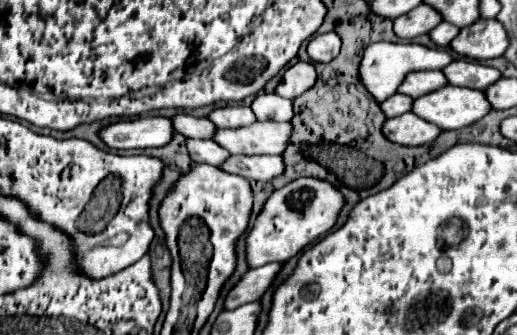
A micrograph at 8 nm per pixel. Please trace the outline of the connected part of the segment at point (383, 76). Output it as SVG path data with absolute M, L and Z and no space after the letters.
M374 43L364 51L362 63L360 63L360 79L364 81L364 87L382 103L390 95L396 93L404 77L412 71L424 71L424 69L444 69L444 65L452 63L452 55L442 49L430 49L418 43Z

